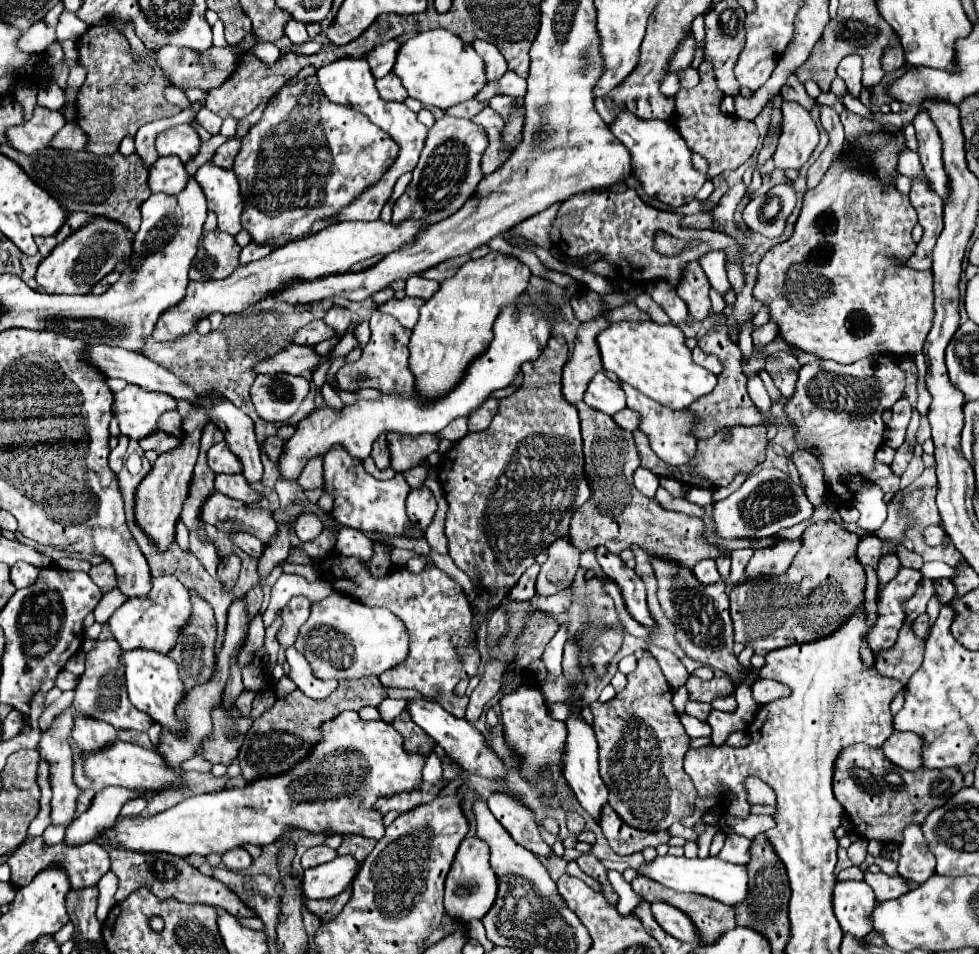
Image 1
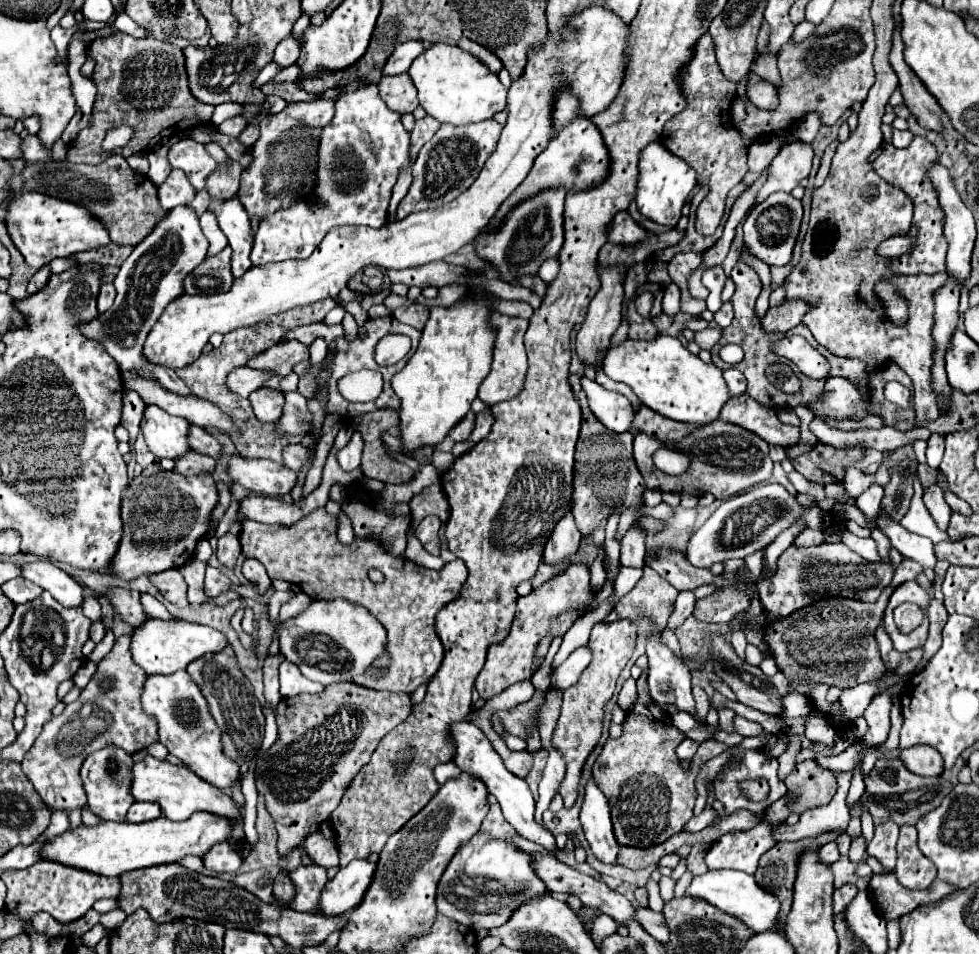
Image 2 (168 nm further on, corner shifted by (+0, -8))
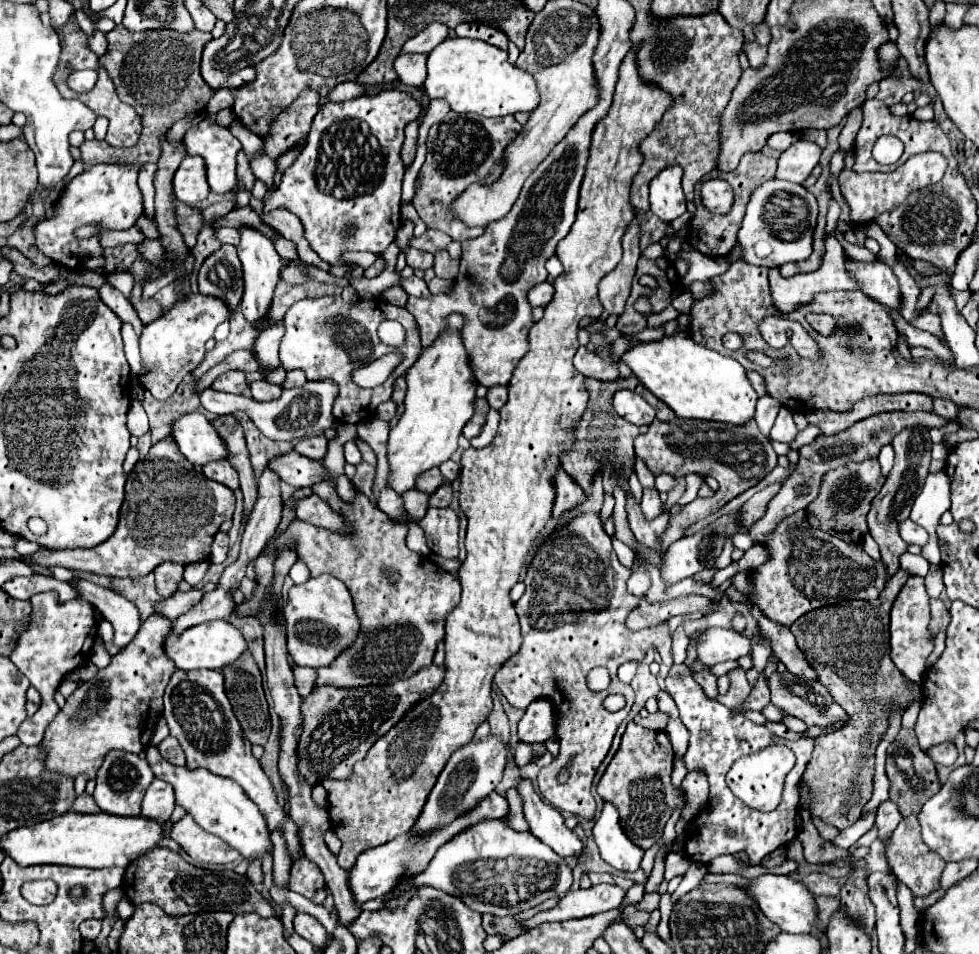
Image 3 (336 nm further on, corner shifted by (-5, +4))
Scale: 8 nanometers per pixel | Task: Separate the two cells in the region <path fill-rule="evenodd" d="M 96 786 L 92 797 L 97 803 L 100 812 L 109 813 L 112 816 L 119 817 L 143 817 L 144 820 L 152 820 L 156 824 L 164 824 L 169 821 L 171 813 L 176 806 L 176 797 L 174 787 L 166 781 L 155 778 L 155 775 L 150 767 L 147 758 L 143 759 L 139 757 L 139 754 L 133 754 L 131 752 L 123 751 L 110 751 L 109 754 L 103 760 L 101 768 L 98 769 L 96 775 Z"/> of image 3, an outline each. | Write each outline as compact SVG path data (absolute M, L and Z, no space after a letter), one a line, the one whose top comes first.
M110 751L109 754L103 760L101 768L98 769L96 775L96 786L92 797L97 803L100 812L109 813L112 816L119 817L137 817L141 815L141 804L144 799L145 793L149 788L149 785L154 781L155 775L150 767L147 758L143 759L139 757L139 754L133 754L131 752L123 751Z
M155 778L149 785L141 804L141 815L144 820L152 820L156 824L169 821L176 806L174 787L166 781Z

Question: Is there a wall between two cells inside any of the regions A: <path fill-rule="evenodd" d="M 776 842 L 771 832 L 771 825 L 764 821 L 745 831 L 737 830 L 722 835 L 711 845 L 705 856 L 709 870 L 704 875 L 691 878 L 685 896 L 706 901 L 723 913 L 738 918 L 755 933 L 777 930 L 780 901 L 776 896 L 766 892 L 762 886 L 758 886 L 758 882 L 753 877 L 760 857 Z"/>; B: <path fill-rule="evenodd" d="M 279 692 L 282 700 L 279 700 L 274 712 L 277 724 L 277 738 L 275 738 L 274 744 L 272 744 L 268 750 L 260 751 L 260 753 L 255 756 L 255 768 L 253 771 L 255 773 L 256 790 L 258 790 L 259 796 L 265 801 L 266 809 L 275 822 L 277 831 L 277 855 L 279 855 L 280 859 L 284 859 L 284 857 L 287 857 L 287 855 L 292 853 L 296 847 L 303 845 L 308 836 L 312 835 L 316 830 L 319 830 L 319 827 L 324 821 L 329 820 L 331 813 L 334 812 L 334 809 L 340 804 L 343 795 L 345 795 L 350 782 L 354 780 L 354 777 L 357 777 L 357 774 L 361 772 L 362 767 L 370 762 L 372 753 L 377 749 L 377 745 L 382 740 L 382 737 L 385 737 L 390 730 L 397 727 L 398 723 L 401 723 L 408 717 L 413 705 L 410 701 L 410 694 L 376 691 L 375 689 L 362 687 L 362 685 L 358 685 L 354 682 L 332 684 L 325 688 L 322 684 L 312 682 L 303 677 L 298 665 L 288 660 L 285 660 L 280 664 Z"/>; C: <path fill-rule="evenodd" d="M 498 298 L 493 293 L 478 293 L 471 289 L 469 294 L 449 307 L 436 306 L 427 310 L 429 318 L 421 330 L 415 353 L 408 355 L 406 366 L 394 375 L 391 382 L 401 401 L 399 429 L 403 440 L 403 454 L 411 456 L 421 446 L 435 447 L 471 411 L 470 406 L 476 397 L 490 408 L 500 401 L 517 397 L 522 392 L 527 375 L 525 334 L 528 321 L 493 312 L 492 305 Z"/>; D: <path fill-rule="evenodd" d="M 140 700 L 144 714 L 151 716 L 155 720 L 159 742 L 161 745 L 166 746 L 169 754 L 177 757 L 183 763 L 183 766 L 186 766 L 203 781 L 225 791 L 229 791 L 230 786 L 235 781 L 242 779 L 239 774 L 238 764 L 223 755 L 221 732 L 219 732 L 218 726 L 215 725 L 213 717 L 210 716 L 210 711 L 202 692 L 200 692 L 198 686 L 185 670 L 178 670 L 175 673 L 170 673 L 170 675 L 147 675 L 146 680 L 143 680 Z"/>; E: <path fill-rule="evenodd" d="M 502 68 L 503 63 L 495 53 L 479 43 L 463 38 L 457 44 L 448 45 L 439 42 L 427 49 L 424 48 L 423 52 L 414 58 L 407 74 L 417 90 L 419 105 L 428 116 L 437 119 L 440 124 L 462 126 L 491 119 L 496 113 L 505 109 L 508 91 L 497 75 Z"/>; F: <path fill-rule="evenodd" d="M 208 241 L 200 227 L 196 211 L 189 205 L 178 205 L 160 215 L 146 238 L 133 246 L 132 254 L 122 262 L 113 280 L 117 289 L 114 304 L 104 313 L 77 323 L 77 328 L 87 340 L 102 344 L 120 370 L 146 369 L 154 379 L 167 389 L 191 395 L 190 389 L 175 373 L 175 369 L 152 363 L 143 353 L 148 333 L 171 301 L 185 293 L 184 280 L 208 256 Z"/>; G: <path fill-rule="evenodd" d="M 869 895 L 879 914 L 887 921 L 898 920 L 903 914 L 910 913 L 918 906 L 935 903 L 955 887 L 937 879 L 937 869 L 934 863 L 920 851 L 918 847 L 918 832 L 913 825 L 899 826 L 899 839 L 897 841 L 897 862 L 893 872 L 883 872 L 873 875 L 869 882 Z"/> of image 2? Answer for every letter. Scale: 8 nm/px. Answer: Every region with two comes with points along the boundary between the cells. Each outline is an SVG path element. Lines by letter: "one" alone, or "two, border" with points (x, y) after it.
A: two, border (709, 870), (734, 868), (752, 874)
B: two, border (325, 688), (319, 695), (302, 693), (282, 698)
C: two, border (493, 312), (490, 323), (496, 335), (492, 360), (490, 370), (477, 388), (477, 396)
D: one
E: two, border (456, 44), (475, 56), (490, 71), (496, 74)
F: one
G: two, border (894, 872), (897, 880), (910, 889), (924, 888), (936, 877)

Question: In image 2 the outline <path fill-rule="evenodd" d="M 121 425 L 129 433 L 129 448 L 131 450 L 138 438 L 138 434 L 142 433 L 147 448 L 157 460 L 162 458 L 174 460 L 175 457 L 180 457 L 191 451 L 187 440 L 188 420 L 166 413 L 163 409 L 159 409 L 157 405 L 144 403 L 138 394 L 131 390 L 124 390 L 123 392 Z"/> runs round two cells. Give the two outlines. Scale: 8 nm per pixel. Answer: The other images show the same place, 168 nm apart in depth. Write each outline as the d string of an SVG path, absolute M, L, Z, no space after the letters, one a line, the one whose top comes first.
M124 390L121 425L125 427L129 433L129 448L131 450L135 444L134 442L138 438L138 434L141 433L140 423L146 404L147 403L144 403L135 392Z
M146 404L140 429L147 448L157 460L174 460L191 451L187 440L188 420L166 413L157 405Z

